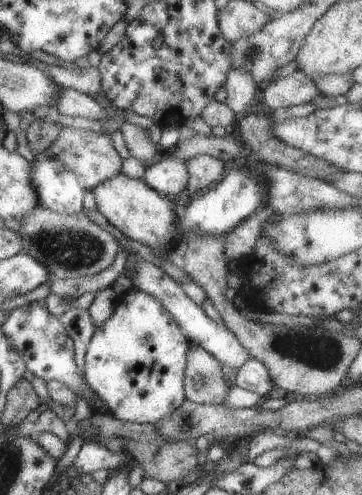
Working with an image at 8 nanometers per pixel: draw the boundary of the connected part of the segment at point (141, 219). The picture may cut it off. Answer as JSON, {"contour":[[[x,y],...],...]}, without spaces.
{"contour":[[[121,172],[99,182],[91,189],[97,211],[124,236],[148,246],[156,256],[173,261],[181,254],[177,244],[175,204],[166,195],[150,188],[143,180],[131,179]]]}

